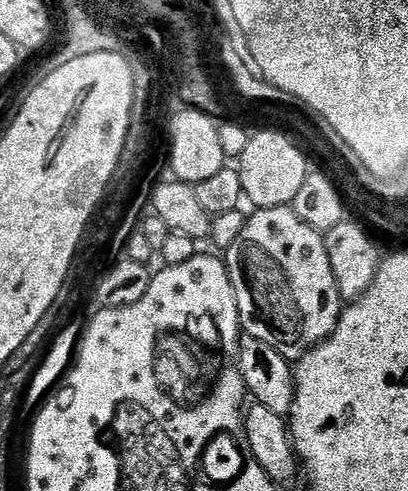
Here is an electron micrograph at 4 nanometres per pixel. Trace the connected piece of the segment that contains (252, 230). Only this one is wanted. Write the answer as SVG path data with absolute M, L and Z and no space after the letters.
M291 206L255 208L252 213L247 216L245 230L241 230L237 242L225 252L227 273L237 298L239 322L246 335L269 342L269 346L288 362L297 362L310 348L316 348L331 337L343 314L345 301L333 278L333 266L329 266L324 233L309 226L309 222L303 222Z

